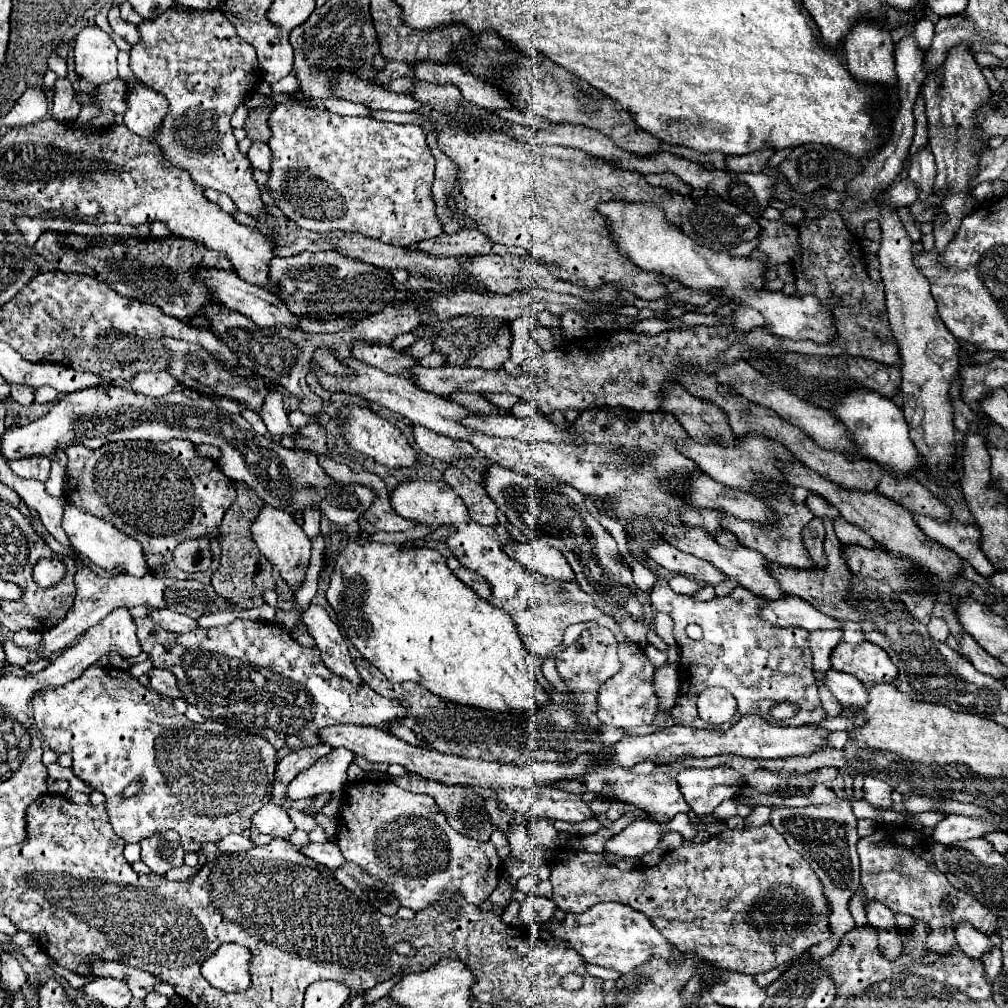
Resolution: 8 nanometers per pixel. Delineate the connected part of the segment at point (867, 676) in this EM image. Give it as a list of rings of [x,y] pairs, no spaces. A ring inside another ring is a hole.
[[[840,641],[836,651],[832,651],[832,667],[836,671],[854,675],[864,685],[890,683],[898,675],[898,669],[888,659],[888,655],[884,655],[884,649],[868,641],[858,645]]]

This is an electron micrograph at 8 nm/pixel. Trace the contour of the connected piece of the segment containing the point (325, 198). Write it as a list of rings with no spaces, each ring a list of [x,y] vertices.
[[[280,101],[276,105],[276,109],[270,115],[270,129],[272,129],[272,139],[268,141],[270,149],[272,149],[272,171],[270,171],[270,181],[266,183],[266,187],[270,187],[274,191],[274,199],[278,203],[278,207],[286,213],[288,219],[292,219],[296,225],[310,229],[310,231],[318,231],[318,233],[326,233],[326,231],[352,231],[352,233],[362,233],[366,237],[378,239],[382,243],[390,243],[396,247],[408,247],[412,243],[418,243],[422,239],[430,239],[430,237],[438,237],[442,235],[442,225],[436,219],[434,213],[434,201],[430,195],[430,187],[434,183],[434,157],[426,145],[426,131],[422,127],[416,125],[398,125],[398,123],[384,123],[384,121],[376,121],[376,119],[366,119],[366,117],[342,117],[342,115],[334,115],[334,113],[326,113],[326,111],[308,111],[292,101]]]

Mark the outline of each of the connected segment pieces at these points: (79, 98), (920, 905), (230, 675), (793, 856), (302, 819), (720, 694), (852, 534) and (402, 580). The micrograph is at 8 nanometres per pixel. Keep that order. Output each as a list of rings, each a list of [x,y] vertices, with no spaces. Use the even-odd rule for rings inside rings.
[[[114,79],[104,87],[96,87],[94,95],[76,91],[74,99],[80,105],[96,105],[100,109],[108,109],[112,113],[122,115],[126,111],[126,93],[128,93],[128,85],[122,79]]]
[[[878,825],[876,831],[858,841],[860,853],[860,883],[866,891],[866,901],[880,901],[894,913],[906,913],[914,919],[924,919],[930,927],[928,947],[936,953],[948,953],[956,945],[954,927],[960,921],[972,923],[978,931],[994,933],[998,917],[992,915],[974,897],[952,887],[946,875],[934,865],[932,855],[904,825]]]
[[[146,617],[142,619],[142,631],[138,631],[136,635],[154,667],[168,669],[176,675],[184,701],[188,705],[194,705],[204,719],[228,723],[228,727],[240,727],[250,735],[260,735],[268,739],[276,749],[288,747],[290,751],[298,751],[302,747],[318,745],[320,729],[330,725],[380,727],[384,721],[406,717],[406,709],[402,709],[396,699],[386,699],[378,695],[366,683],[360,683],[360,687],[352,687],[348,679],[332,673],[324,665],[318,647],[300,645],[286,629],[282,629],[274,621],[234,619],[230,625],[224,627],[196,627],[190,633],[176,635],[164,631],[160,625],[152,623],[150,617]]]
[[[772,823],[760,825],[760,827],[742,827],[742,829],[726,829],[720,835],[710,837],[704,843],[692,843],[692,845],[680,845],[678,849],[666,853],[666,859],[662,859],[658,865],[654,867],[646,867],[644,873],[640,869],[630,869],[630,871],[622,871],[616,869],[614,865],[606,865],[602,859],[602,853],[586,853],[586,851],[556,851],[552,863],[550,863],[550,883],[554,887],[554,895],[552,899],[556,901],[556,905],[564,911],[564,913],[584,913],[586,909],[590,909],[592,905],[600,903],[600,901],[620,901],[626,903],[630,907],[636,907],[638,911],[642,911],[652,923],[654,927],[674,945],[678,947],[682,953],[690,953],[690,955],[698,955],[704,961],[720,967],[720,969],[728,969],[728,971],[736,971],[736,973],[746,973],[746,975],[758,975],[764,971],[770,971],[774,967],[784,965],[790,959],[796,959],[798,955],[802,955],[804,951],[808,951],[812,945],[824,941],[826,937],[830,937],[828,931],[828,915],[830,915],[830,905],[824,897],[822,891],[822,883],[816,877],[816,873],[812,871],[810,863],[796,851],[792,851],[788,847],[788,843],[784,841],[784,837],[772,827]]]
[[[292,807],[292,809],[288,809],[288,815],[290,815],[292,823],[296,825],[296,829],[302,829],[306,833],[310,833],[312,829],[316,829],[316,821],[308,813],[304,813],[304,811],[298,811],[298,809]]]
[[[724,687],[705,688],[697,698],[697,710],[708,725],[719,726],[736,715],[736,699]]]
[[[840,517],[834,519],[834,531],[842,545],[860,543],[860,547],[876,547],[876,543],[872,543],[872,539],[868,539],[868,535],[860,531],[860,527],[852,527],[852,523],[844,523],[844,519]]]
[[[408,541],[398,545],[346,545],[336,557],[326,599],[342,623],[346,637],[392,683],[416,681],[440,699],[492,711],[532,711],[550,703],[544,687],[526,669],[528,651],[510,615],[488,605],[464,585],[448,569],[446,557],[436,549],[412,547]]]

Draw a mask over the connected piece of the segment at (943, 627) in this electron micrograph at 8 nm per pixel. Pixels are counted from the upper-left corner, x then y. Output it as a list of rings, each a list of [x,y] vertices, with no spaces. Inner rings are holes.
[[[932,617],[930,619],[930,623],[928,623],[928,631],[930,631],[930,635],[934,637],[934,639],[938,639],[938,641],[946,641],[946,637],[948,637],[948,625],[942,621],[942,619],[936,619],[936,617]]]

